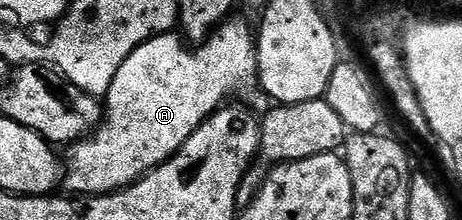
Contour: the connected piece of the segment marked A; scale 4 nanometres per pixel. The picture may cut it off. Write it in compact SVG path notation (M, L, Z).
M232 16L207 39L194 49L178 33L168 32L150 38L131 53L129 60L117 68L113 84L105 95L103 120L97 129L86 138L70 143L66 147L65 186L72 195L111 194L114 190L124 190L144 178L163 162L168 162L179 149L197 132L200 124L217 113L226 98L239 97L252 111L266 112L273 103L257 85L259 77L259 51L257 34L243 18Z

